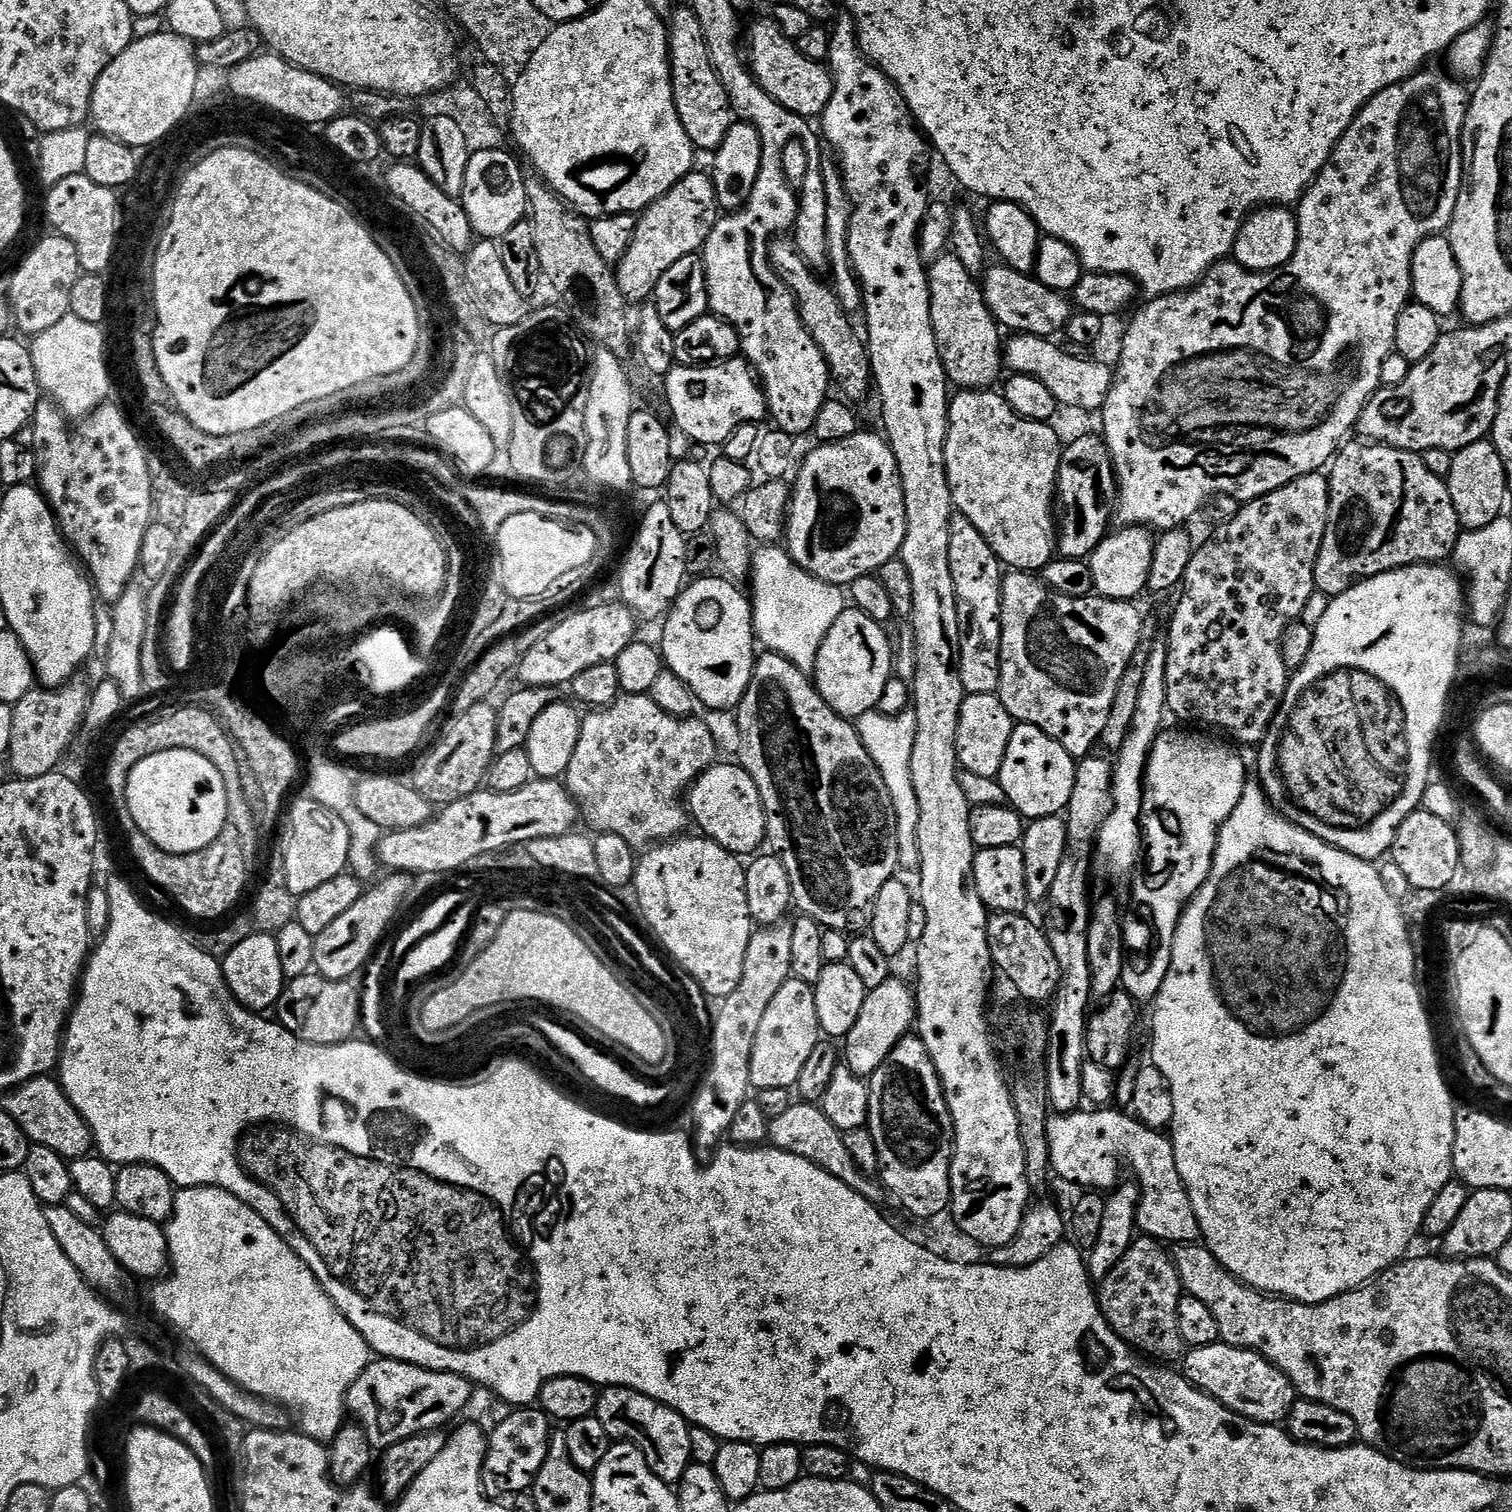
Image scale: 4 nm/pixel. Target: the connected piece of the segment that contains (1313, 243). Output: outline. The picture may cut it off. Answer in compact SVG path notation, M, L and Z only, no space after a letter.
M1421 70L1410 79L1404 80L1400 84L1390 86L1386 90L1382 90L1374 98L1370 98L1370 102L1366 102L1366 106L1354 118L1354 122L1350 122L1350 126L1346 130L1346 134L1342 134L1342 138L1337 142L1336 149L1332 152L1332 157L1326 162L1326 166L1316 176L1316 181L1304 191L1304 196L1300 200L1298 207L1295 209L1294 215L1296 225L1298 226L1298 246L1294 250L1294 254L1290 258L1290 262L1286 262L1286 266L1282 266L1273 272L1251 272L1246 270L1235 260L1229 258L1221 260L1220 263L1214 265L1205 276L1200 279L1200 282L1189 288L1187 292L1174 292L1171 296L1158 296L1147 301L1148 305L1133 318L1128 324L1128 329L1124 332L1124 341L1120 344L1120 361L1114 364L1114 375L1112 377L1112 386L1110 394L1106 398L1102 409L1102 417L1104 420L1104 433L1102 439L1104 445L1110 450L1110 458L1112 465L1116 471L1116 482L1118 485L1118 495L1116 497L1116 506L1114 509L1114 520L1120 526L1143 526L1149 530L1155 529L1156 524L1156 488L1160 488L1160 492L1164 495L1164 508L1168 512L1176 512L1180 508L1180 504L1184 504L1184 508L1188 512L1192 512L1196 508L1196 503L1199 500L1203 502L1211 501L1213 496L1229 496L1241 502L1257 500L1266 494L1270 494L1274 490L1278 490L1282 486L1286 486L1290 482L1294 482L1298 478L1302 478L1311 472L1320 472L1327 469L1331 465L1335 455L1340 451L1342 445L1349 439L1348 435L1353 435L1358 418L1362 414L1362 410L1370 402L1370 398L1374 393L1380 391L1382 385L1382 362L1386 362L1386 358L1392 355L1396 346L1396 331L1398 330L1398 314L1402 314L1402 310L1410 302L1412 296L1412 259L1414 258L1414 250L1418 250L1418 246L1426 238L1431 236L1439 236L1447 229L1448 223L1452 221L1454 214L1454 206L1458 202L1458 194L1460 187L1464 181L1464 148L1460 145L1462 142L1462 130L1466 122L1466 114L1468 113L1468 101L1470 92L1461 81L1453 78L1451 75L1443 74L1439 76L1436 72L1428 72L1429 70Z

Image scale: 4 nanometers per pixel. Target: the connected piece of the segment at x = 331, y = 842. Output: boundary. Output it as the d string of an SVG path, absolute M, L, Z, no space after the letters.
M313 798L300 800L291 808L292 805L286 812L288 845L282 849L282 855L286 866L286 886L290 886L292 896L299 898L330 882L330 878L345 875L349 867L350 830L334 810L327 809Z

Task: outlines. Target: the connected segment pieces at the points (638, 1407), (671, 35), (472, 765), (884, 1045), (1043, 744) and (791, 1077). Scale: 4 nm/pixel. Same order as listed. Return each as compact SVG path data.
M605 1387L596 1397L594 1415L598 1418L598 1422L602 1422L606 1434L612 1441L627 1442L638 1446L648 1455L650 1470L654 1470L654 1474L658 1478L662 1478L670 1485L679 1485L682 1474L686 1474L689 1464L693 1463L690 1450L690 1425L682 1414L678 1414L670 1406L666 1406L641 1392L635 1392L629 1388Z
M676 6L670 13L670 19L666 27L674 106L678 110L682 130L686 130L693 149L700 151L701 148L707 154L712 154L724 141L726 130L730 130L734 122L732 103L728 91L722 86L720 75L716 73L710 50L706 50L706 38L702 34L702 22L698 22L698 14L694 14L691 6Z
M485 702L455 717L452 725L440 736L440 741L428 752L428 757L416 768L410 783L426 802L433 806L453 804L470 794L481 791L488 768L496 759L498 738L498 708L495 703Z
M889 978L882 986L871 989L862 1002L862 1014L854 1022L854 1030L842 1040L843 1063L854 1074L870 1078L886 1062L886 1058L913 1031L916 1022L916 994L897 978Z
M1017 723L1010 734L1010 746L1006 746L1006 758L1002 758L999 782L1008 804L1015 808L1025 821L1061 815L1070 802L1074 789L1077 761L1062 750L1054 738L1050 738L1038 726Z
M795 978L788 979L782 986L782 990L774 994L762 1018L762 1026L758 1026L758 1034L754 1038L754 1050L750 1058L750 1078L753 1089L795 1089L802 1068L821 1040L818 1009L814 1006L813 985Z

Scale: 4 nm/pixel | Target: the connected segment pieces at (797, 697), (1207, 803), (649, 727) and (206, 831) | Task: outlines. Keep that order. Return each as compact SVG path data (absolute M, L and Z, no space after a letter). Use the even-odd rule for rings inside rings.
M765 651L757 655L756 665L752 667L750 686L742 698L738 709L741 728L741 748L738 753L739 763L754 778L754 786L758 786L758 794L764 803L764 813L768 823L767 843L772 844L771 851L786 866L786 874L790 874L792 899L795 907L803 915L814 918L821 928L829 932L845 934L864 934L869 931L871 920L874 918L875 899L886 882L897 875L900 868L898 858L898 818L894 814L894 801L890 798L890 790L886 790L886 782L882 782L882 774L878 774L878 766L874 766L874 758L866 754L866 746L862 746L862 738L856 733L853 721L839 716L820 696L809 673L798 670L794 662L782 658L777 652Z
M1161 731L1148 755L1148 769L1144 772L1144 805L1140 816L1143 844L1142 863L1138 868L1140 877L1132 884L1132 909L1122 916L1126 955L1120 983L1123 991L1137 1002L1151 1002L1156 999L1158 990L1162 990L1166 970L1170 970L1174 934L1178 930L1180 916L1208 881L1220 827L1234 814L1244 793L1244 785L1250 780L1243 758L1235 752L1237 749L1231 743L1223 744L1196 732L1168 731Z
M621 695L620 699L608 705L607 708L589 711L589 716L585 715L580 721L580 733L578 734L578 746L574 746L574 758L570 758L570 766L566 773L566 787L568 793L576 799L579 811L582 813L582 820L589 824L590 827L596 828L597 833L608 833L618 835L629 843L632 849L644 850L649 846L655 846L674 840L685 835L689 827L690 817L685 804L685 796L693 782L702 775L705 770L712 767L718 760L718 749L716 746L714 734L704 725L703 719L700 718L681 718L666 714L655 702L652 701L651 695L646 696L625 696Z
M162 750L162 754L150 754L150 758L142 758L142 762L138 762L138 766L134 766L134 770L130 770L130 778L126 782L124 791L124 804L130 810L130 818L134 818L138 830L142 830L142 834L146 834L154 846L158 846L170 854L194 854L198 850L206 850L206 846L213 844L218 838L218 834L222 834L230 824L226 782L222 778L222 774L218 774L218 766L214 766L214 762L210 762L210 758L206 758L194 750Z

